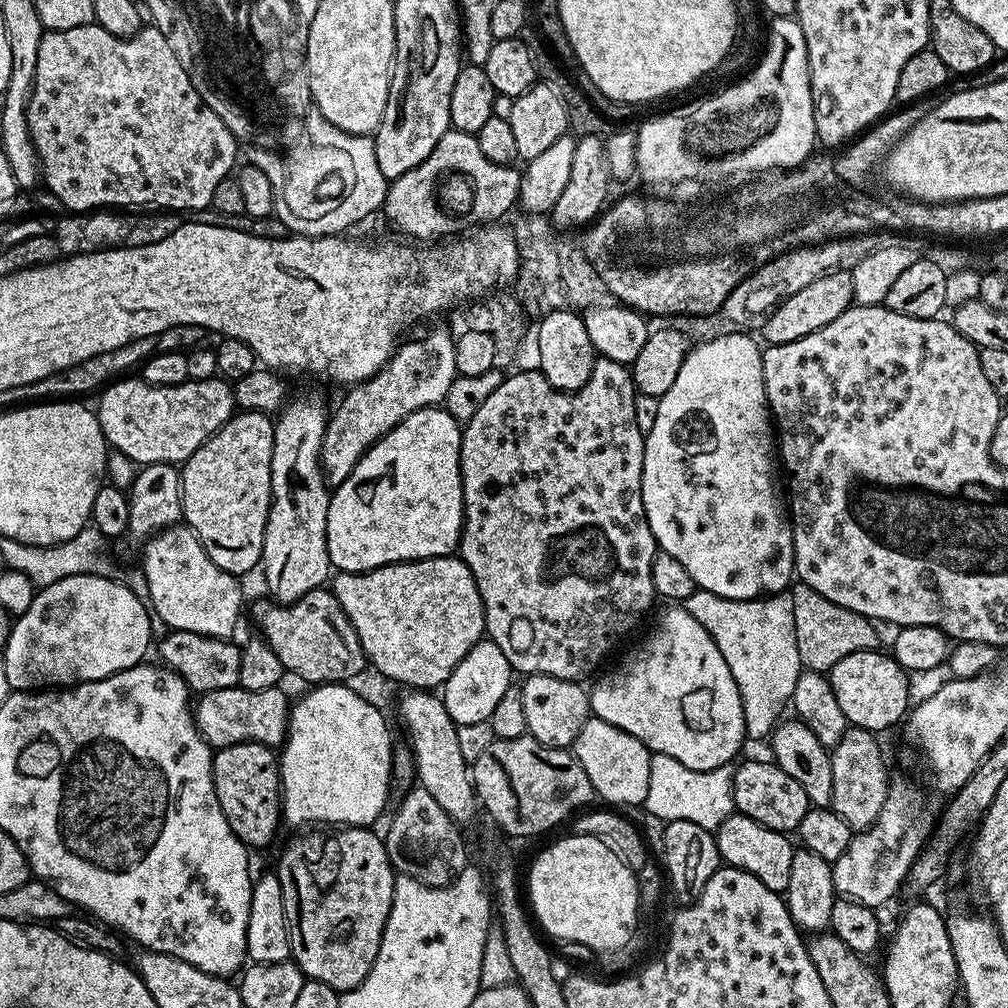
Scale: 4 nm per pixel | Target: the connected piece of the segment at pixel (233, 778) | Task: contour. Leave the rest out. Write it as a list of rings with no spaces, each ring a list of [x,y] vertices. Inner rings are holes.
[[[247,740],[215,749],[212,757],[212,781],[232,833],[249,849],[264,848],[282,828],[282,793],[280,765],[273,749]]]

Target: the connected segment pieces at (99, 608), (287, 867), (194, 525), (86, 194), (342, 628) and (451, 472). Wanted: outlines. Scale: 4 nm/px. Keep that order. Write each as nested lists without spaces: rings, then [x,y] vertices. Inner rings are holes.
[[[84,575],[62,578],[61,581],[53,584],[45,584],[39,589],[34,598],[34,602],[30,602],[30,610],[26,610],[20,616],[15,617],[14,623],[11,625],[8,640],[2,646],[2,662],[6,666],[6,678],[8,679],[9,689],[12,690],[60,690],[65,686],[73,684],[85,684],[91,680],[101,680],[110,674],[118,674],[127,668],[133,668],[135,664],[141,663],[145,659],[144,656],[154,644],[154,637],[151,634],[150,626],[150,608],[147,603],[144,603],[135,596],[128,587],[127,583],[114,580],[111,575],[97,576]]]
[[[344,826],[339,830],[332,830],[329,836],[304,836],[308,834],[300,834],[297,840],[292,840],[284,848],[284,853],[280,856],[280,868],[278,867],[278,875],[282,882],[282,898],[284,899],[284,905],[286,906],[286,922],[288,923],[288,929],[290,930],[290,946],[292,947],[291,959],[295,960],[296,965],[299,966],[305,974],[305,977],[310,980],[317,980],[318,982],[326,982],[326,986],[330,986],[335,992],[349,992],[351,988],[356,988],[362,982],[362,978],[366,978],[366,974],[370,974],[370,966],[374,966],[374,958],[378,958],[378,946],[382,942],[382,930],[386,926],[386,918],[390,914],[390,906],[394,902],[394,886],[396,885],[397,873],[394,871],[394,866],[390,862],[388,857],[388,845],[383,839],[380,840],[372,833],[373,829],[368,826]]]
[[[237,411],[233,416],[221,426],[217,432],[210,437],[202,446],[198,446],[198,450],[194,450],[194,454],[188,460],[185,460],[180,473],[180,481],[182,482],[182,506],[184,514],[183,523],[191,528],[193,534],[202,542],[202,546],[206,550],[206,554],[210,554],[210,562],[214,562],[214,566],[222,566],[222,570],[226,570],[230,575],[237,578],[243,577],[243,572],[248,572],[252,567],[261,563],[264,555],[264,535],[266,534],[266,522],[268,521],[268,511],[272,505],[272,487],[270,486],[270,458],[274,450],[274,420],[269,413],[266,412],[245,412]]]
[[[95,22],[74,26],[74,30],[45,31],[42,46],[38,48],[38,70],[34,72],[32,97],[28,103],[28,129],[40,159],[43,183],[72,214],[88,214],[109,206],[128,210],[132,208],[131,204],[153,204],[151,207],[156,210],[207,208],[214,198],[218,182],[229,179],[230,173],[237,167],[236,135],[222,122],[222,118],[218,118],[218,114],[214,114],[214,110],[210,110],[210,106],[206,106],[201,89],[188,76],[182,62],[178,62],[178,54],[170,50],[170,42],[166,42],[164,35],[154,26],[145,26],[133,36],[115,36],[110,34],[110,30],[102,30],[102,26]]]
[[[321,586],[310,590],[302,598],[298,598],[293,604],[278,604],[271,599],[263,598],[252,608],[252,620],[260,627],[259,635],[268,643],[270,650],[278,654],[285,673],[297,676],[305,680],[305,685],[317,684],[342,684],[352,682],[352,679],[366,668],[366,657],[362,650],[362,642],[358,642],[358,634],[354,626],[350,626],[350,620],[342,610],[338,598],[327,587]]]
[[[437,406],[435,408],[423,408],[418,410],[414,414],[407,416],[402,423],[398,426],[394,426],[386,433],[381,440],[376,441],[363,456],[360,457],[360,461],[352,466],[352,472],[341,484],[335,485],[331,489],[330,495],[328,497],[328,513],[326,514],[326,546],[328,547],[328,562],[333,569],[339,570],[341,572],[369,572],[375,568],[381,568],[387,564],[402,564],[405,560],[429,560],[435,556],[451,556],[460,547],[460,531],[464,525],[464,499],[462,498],[462,474],[460,473],[460,438],[462,435],[462,424],[461,421],[456,421],[450,413],[447,412],[447,407]]]

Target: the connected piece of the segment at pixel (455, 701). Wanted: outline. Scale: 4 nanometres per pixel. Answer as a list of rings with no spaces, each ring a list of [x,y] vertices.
[[[482,638],[455,667],[450,678],[442,686],[442,699],[447,713],[462,728],[489,721],[499,699],[512,686],[512,676],[514,677],[514,670],[506,654],[502,653],[492,640]]]

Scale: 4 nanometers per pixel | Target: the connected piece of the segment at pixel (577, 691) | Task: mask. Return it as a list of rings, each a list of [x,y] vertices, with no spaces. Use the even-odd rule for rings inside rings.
[[[529,675],[525,684],[519,685],[522,694],[522,710],[526,710],[527,735],[533,736],[542,746],[571,749],[582,726],[590,719],[589,689],[575,680],[563,680],[553,676]]]

